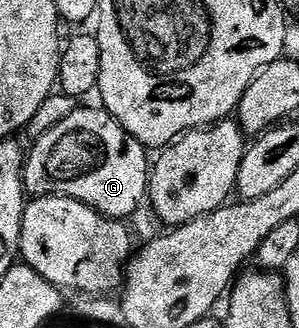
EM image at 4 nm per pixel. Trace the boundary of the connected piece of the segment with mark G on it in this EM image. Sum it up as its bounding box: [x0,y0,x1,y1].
[24,107,150,220]

